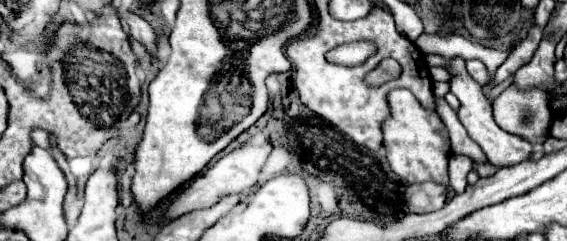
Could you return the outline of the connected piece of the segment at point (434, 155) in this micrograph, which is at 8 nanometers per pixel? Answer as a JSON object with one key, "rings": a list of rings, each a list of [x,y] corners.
{"rings":[[[394,89],[388,95],[388,103],[392,115],[384,121],[384,149],[392,171],[406,183],[446,183],[450,139],[438,113],[426,111],[408,89]]]}

